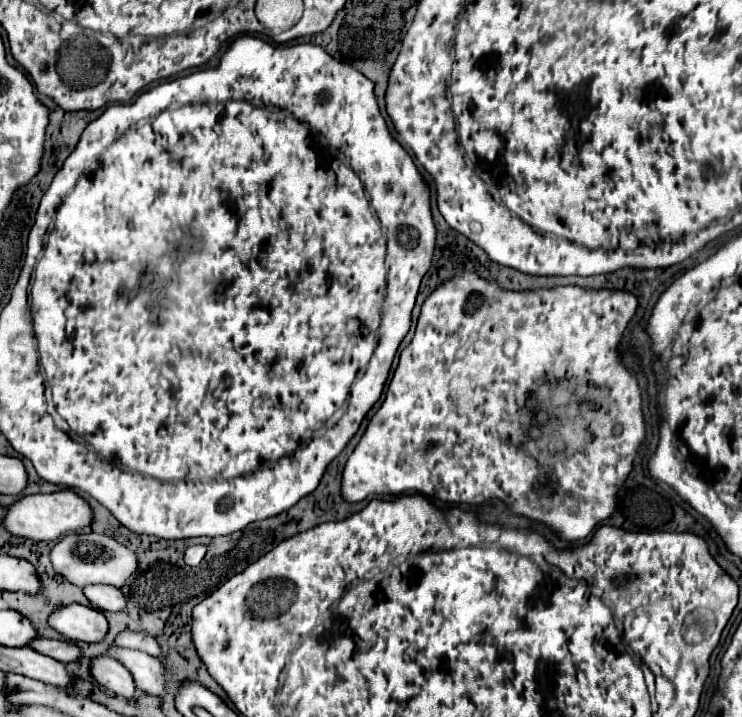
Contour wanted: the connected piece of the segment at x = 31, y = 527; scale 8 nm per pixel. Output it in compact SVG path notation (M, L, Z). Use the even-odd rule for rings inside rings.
M56 491L48 495L24 495L14 505L10 505L6 515L6 529L16 537L26 537L34 541L60 541L68 533L92 527L94 513L92 507L74 491Z

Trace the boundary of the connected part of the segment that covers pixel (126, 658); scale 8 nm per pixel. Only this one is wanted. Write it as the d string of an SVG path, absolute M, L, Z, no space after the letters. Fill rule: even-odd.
M122 647L110 649L108 655L118 659L132 673L136 687L142 693L158 695L158 697L162 697L166 693L166 685L170 683L166 677L168 667L160 659L156 659L148 653L142 653L142 651L122 649Z

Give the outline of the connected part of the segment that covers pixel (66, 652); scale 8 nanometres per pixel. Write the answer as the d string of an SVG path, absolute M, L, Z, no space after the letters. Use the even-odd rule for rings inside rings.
M38 637L30 647L36 649L38 653L48 655L48 657L52 657L56 661L62 661L62 663L70 663L70 661L80 661L82 659L80 647L76 643L72 643L72 641L52 641L52 639Z

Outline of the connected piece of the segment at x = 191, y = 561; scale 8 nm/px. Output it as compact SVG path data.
M192 545L192 547L186 549L184 561L186 561L186 565L196 567L196 565L200 565L200 561L204 559L204 555L206 555L206 547L204 547L204 545Z

